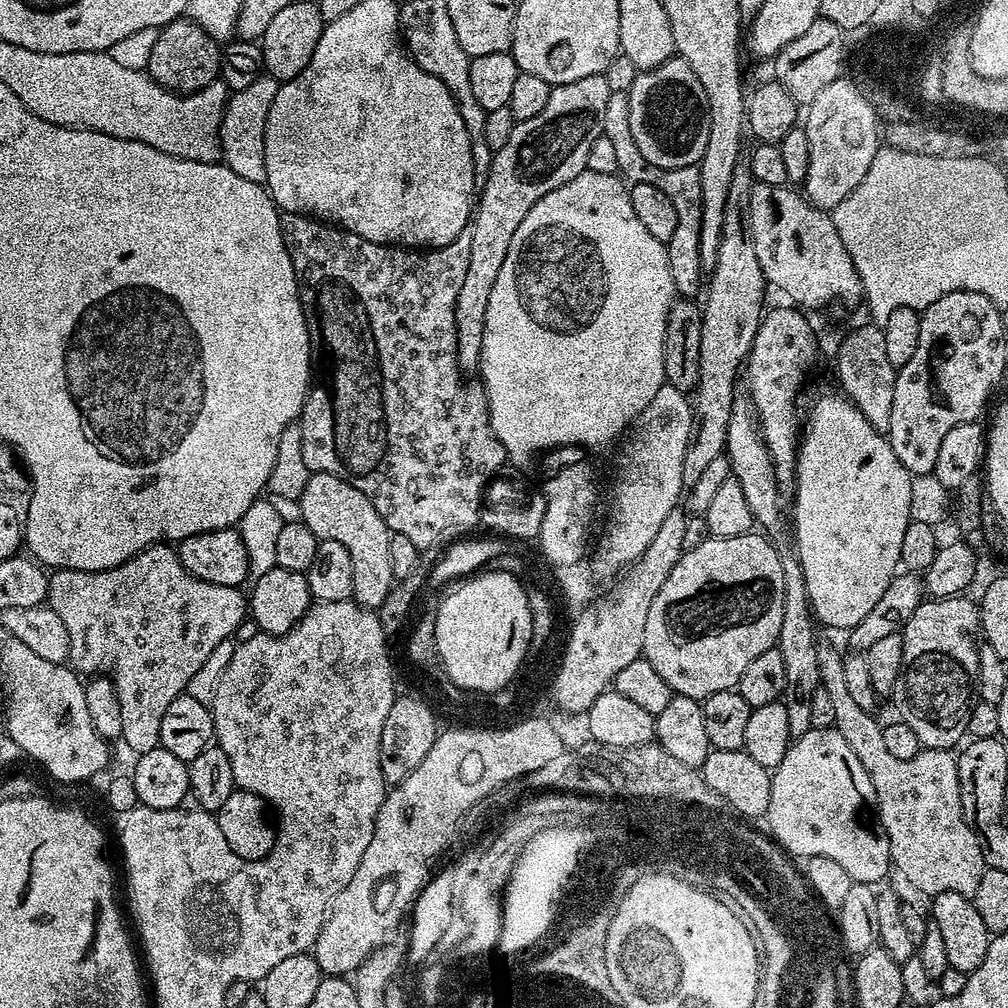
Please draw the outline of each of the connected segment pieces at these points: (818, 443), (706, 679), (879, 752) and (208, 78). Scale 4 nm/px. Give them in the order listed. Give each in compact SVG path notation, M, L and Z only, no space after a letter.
M837 394L838 396L820 396L812 404L812 409L806 412L806 427L802 432L802 439L796 457L796 540L794 547L796 554L800 558L802 574L806 582L806 594L812 607L812 615L821 625L828 628L844 628L850 630L874 610L874 605L882 594L886 594L886 586L890 586L893 576L897 575L900 564L900 551L902 550L902 537L906 534L906 526L912 519L910 514L910 482L913 475L898 462L894 450L888 445L888 437L883 432L879 432L863 417L862 413L855 407L848 396Z
M756 535L712 536L694 550L685 552L674 566L674 570L670 570L670 578L666 578L666 583L662 586L662 590L658 590L650 606L650 614L646 618L646 638L642 656L650 662L650 666L654 666L654 670L658 670L658 674L662 674L662 678L672 687L673 693L677 696L689 696L702 702L710 694L718 694L727 688L735 689L739 685L746 666L750 666L750 662L754 662L758 654L766 654L766 650L777 647L782 630L782 606L784 605L782 562L777 545L763 535L760 535L761 537Z
M824 642L817 643L816 649L820 687L826 690L826 694L830 694L830 702L834 706L834 727L842 734L842 738L846 738L850 750L858 754L858 762L866 766L866 774L870 774L870 782L876 791L876 810L890 842L895 871L898 870L904 875L904 880L910 887L925 892L925 897L953 892L970 898L974 890L978 890L978 882L982 879L985 866L982 850L978 850L978 838L974 830L970 830L962 814L956 756L947 748L924 748L914 754L914 758L894 758L894 754L890 754L890 750L886 750L882 742L881 721L876 721L877 717L873 713L860 709L853 701L850 690L846 690L846 670L842 652Z
M181 18L171 20L169 24L164 25L158 34L158 42L154 46L153 52L150 54L150 62L146 69L154 83L167 90L167 92L179 92L187 94L189 92L197 92L206 86L210 86L218 79L220 75L220 53L221 45L210 36L206 30L196 25L189 18Z

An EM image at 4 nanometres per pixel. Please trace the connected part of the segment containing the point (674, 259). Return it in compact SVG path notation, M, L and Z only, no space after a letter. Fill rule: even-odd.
M612 92L610 102L606 102L606 118L604 119L604 136L610 138L618 157L618 173L625 181L632 184L649 184L658 186L678 213L678 227L674 230L674 238L666 242L668 249L668 265L673 289L681 297L696 298L701 295L702 285L706 280L706 270L702 266L702 246L700 231L702 230L702 178L699 167L659 168L650 166L646 158L642 158L638 146L634 143L634 134L630 134L630 118L628 117L628 94Z

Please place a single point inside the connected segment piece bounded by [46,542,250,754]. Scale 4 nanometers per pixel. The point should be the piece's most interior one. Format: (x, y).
(148, 625)

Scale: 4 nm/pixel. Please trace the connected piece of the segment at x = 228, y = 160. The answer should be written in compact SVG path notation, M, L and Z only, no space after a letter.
M262 75L258 82L253 82L251 86L246 86L246 90L238 90L231 93L228 97L228 103L224 106L224 117L220 123L220 155L222 162L238 178L246 178L246 182L255 184L264 184L266 181L266 118L270 114L270 102L274 102L274 94L278 94L281 81L273 76Z

